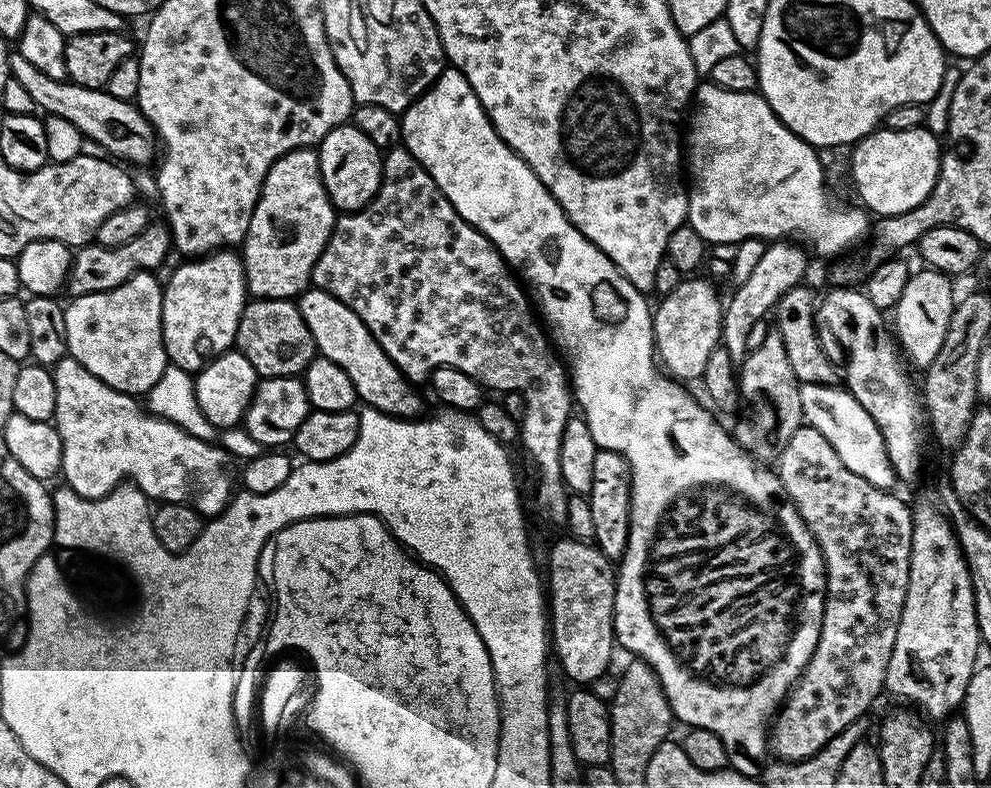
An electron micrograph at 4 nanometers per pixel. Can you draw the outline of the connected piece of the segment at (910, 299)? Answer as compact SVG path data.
M925 267L923 271L913 271L909 275L906 290L902 290L902 298L898 298L894 309L896 315L894 336L898 341L899 351L906 357L909 365L917 364L917 369L920 370L928 368L930 362L934 362L934 357L946 338L946 326L950 326L950 314L954 307L953 281L944 273L935 272L930 267Z

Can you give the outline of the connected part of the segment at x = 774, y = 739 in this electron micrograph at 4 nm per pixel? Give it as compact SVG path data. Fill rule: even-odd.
M801 426L794 433L787 442L779 449L780 451L780 468L778 467L778 475L780 478L780 487L782 489L783 495L794 505L798 515L804 519L804 527L806 529L807 535L819 546L820 553L824 559L824 577L826 578L826 586L824 587L824 613L822 614L822 630L820 631L820 637L818 638L818 646L814 650L814 654L810 658L810 662L804 668L804 673L801 674L799 680L796 681L792 686L791 692L788 693L783 704L780 705L774 719L770 724L770 752L773 757L779 758L786 761L794 760L805 760L810 758L814 754L818 754L818 750L822 750L822 746L826 746L826 742L830 742L830 738L834 738L838 734L842 734L842 730L846 730L846 726L853 724L855 720L861 719L865 715L864 711L875 702L879 696L882 696L884 692L884 679L886 678L886 670L888 669L888 663L892 657L892 651L894 650L894 642L896 641L896 635L898 634L898 622L902 618L902 606L906 602L906 590L908 589L908 571L910 570L910 542L912 541L912 508L909 505L904 505L898 497L895 496L895 491L885 490L874 486L870 482L866 482L866 478L858 478L858 474L854 474L854 470L846 470L846 466L842 462L842 458L838 458L838 454L834 454L834 446L830 446L830 442L826 442L826 438L822 438L822 434L818 434L818 430L807 426Z

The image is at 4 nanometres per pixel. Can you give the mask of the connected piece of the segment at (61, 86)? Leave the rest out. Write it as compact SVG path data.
M19 54L9 55L8 70L11 79L17 80L30 93L30 98L34 98L41 113L66 118L66 122L74 122L85 141L92 143L93 140L98 147L105 148L100 150L109 157L120 162L129 160L132 164L148 164L152 159L152 163L157 159L156 132L133 101L114 98L102 88L87 88L71 82L52 80L46 74L42 74L38 66L26 62L26 58Z

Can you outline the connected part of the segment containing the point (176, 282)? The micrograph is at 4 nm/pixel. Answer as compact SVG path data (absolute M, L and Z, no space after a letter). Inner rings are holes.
M221 250L211 252L208 256L182 262L178 270L174 270L172 277L163 285L163 289L162 338L169 365L193 374L201 372L214 358L218 358L235 345L238 322L242 318L244 305L249 299L241 253L236 250Z

